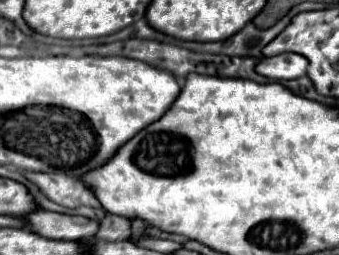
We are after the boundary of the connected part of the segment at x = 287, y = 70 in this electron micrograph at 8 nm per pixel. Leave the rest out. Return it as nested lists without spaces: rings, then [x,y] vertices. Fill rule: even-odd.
[[[284,52],[272,58],[262,58],[256,66],[256,72],[270,80],[294,80],[302,78],[308,72],[308,60],[294,52]]]

